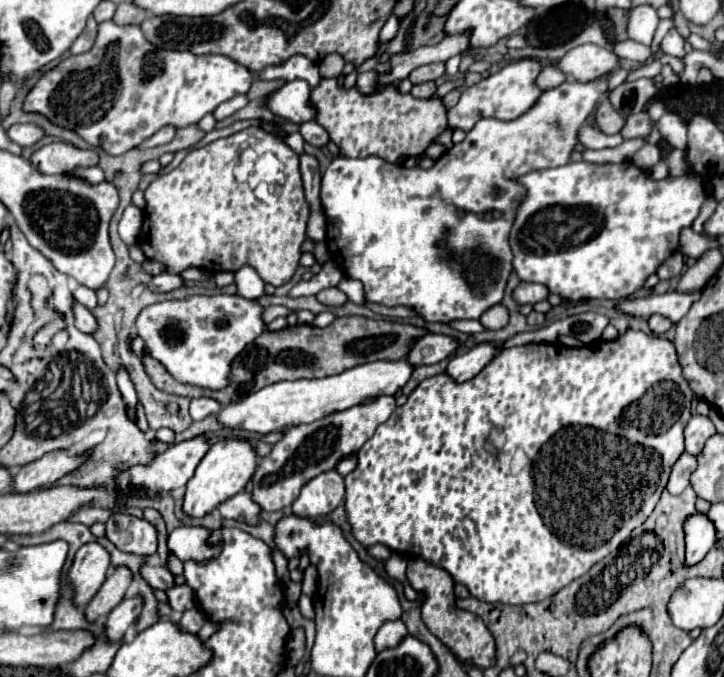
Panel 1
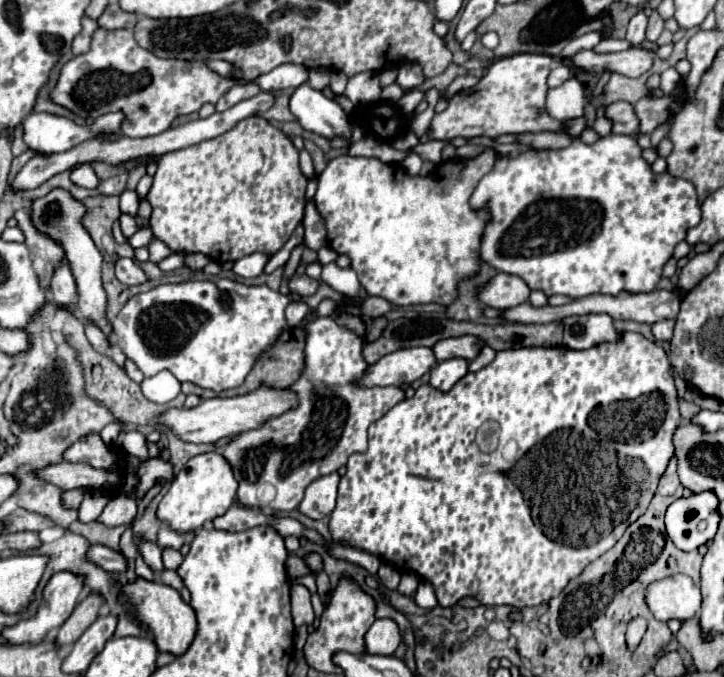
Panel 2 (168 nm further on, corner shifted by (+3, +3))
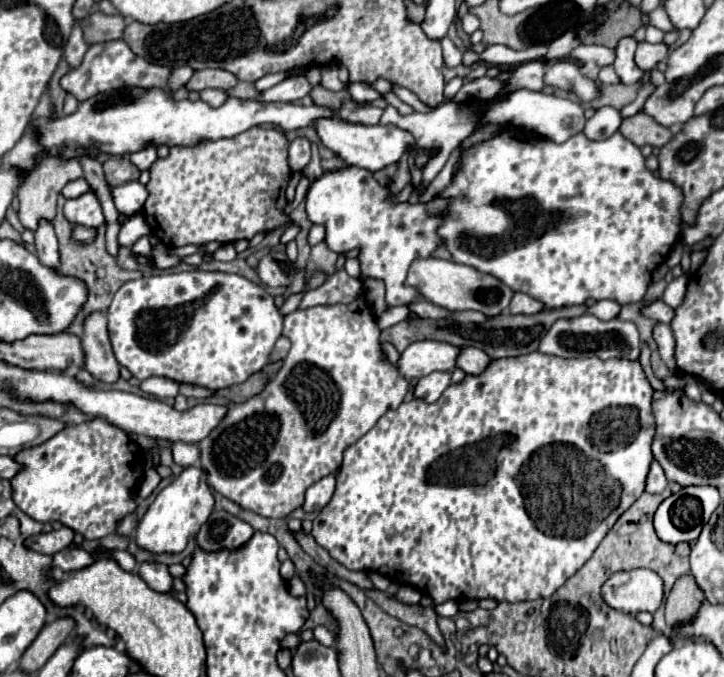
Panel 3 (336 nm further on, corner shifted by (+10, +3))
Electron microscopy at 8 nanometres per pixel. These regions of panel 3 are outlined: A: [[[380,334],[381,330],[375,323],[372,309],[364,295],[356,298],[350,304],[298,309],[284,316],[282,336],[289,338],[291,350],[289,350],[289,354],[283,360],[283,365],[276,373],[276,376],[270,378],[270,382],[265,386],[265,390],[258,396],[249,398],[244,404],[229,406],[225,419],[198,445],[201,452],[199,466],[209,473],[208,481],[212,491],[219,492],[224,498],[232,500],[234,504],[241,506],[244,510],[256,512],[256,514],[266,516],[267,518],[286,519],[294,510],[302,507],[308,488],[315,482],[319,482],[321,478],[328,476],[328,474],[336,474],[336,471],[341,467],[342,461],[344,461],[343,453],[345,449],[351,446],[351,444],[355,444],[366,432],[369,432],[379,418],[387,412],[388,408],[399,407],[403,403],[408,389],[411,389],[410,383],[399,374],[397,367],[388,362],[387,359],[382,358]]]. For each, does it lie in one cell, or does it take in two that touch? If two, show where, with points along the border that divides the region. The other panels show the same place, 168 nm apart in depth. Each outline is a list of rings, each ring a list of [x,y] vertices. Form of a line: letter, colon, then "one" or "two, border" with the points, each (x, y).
A: one

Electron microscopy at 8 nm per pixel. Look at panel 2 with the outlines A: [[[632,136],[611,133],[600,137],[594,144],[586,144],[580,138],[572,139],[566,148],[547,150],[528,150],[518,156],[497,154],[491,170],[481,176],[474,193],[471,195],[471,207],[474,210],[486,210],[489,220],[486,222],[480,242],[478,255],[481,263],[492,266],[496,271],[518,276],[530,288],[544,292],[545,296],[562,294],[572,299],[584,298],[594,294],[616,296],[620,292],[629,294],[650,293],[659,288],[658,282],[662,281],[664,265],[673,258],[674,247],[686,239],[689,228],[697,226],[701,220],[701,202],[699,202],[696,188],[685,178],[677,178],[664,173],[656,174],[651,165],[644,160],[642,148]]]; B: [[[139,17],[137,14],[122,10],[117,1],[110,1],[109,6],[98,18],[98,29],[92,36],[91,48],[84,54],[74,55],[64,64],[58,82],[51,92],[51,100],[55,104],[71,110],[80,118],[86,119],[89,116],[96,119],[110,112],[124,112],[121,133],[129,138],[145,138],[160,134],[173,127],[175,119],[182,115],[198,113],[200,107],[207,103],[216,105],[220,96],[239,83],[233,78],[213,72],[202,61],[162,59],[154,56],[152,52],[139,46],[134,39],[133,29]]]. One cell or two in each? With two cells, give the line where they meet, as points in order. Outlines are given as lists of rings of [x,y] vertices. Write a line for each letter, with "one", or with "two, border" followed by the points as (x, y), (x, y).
A: one
B: two, border (98, 27), (105, 29), (127, 28), (132, 30)

